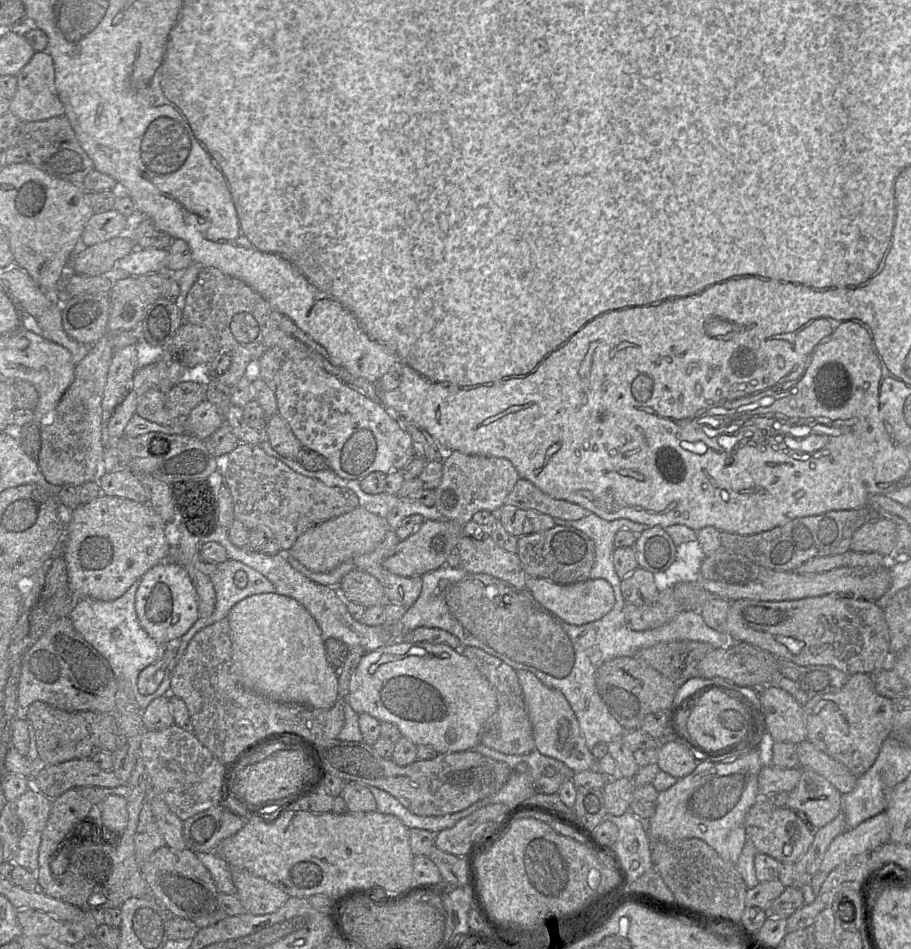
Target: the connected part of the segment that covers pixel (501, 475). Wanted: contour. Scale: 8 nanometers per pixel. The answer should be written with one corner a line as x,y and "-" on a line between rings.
446,451
434,506
447,520
465,525
479,511
498,512
519,479
518,471
506,458

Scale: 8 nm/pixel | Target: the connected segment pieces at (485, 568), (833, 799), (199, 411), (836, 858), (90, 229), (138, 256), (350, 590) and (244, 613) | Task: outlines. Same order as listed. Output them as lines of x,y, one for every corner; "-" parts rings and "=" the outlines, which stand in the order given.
463,536
458,544
460,549
460,568
472,574
488,574
506,581
519,590
526,589
528,575
516,553
507,552
489,537
485,540
472,536
=
802,770
786,807
804,813
814,828
822,828
842,811
842,794
822,775
=
204,399
185,417
184,428
186,433
207,440
224,423
224,416
210,401
=
881,812
852,829
845,829
829,845
819,871
830,873
840,864
863,852
873,850
890,840
890,823
=
116,209
94,213
86,223
81,239
87,247
110,240
125,232
126,221
127,217
=
133,249
118,261
117,268
128,276
147,275
166,270
168,249
=
357,568
344,576
338,589
346,601
360,603
366,608
385,606
387,603
384,588
378,579
=
263,593
238,602
228,614
232,673
244,688
269,699
327,709
340,698
338,672
329,663
321,629
294,598

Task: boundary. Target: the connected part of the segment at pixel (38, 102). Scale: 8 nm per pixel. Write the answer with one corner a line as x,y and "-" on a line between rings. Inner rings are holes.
47,51
35,52
31,60
19,71
17,89
10,100
9,112
24,122
46,120
65,114
65,108
57,93
55,70
51,55

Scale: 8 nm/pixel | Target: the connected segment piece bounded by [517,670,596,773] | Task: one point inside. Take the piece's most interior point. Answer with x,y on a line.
556,730

